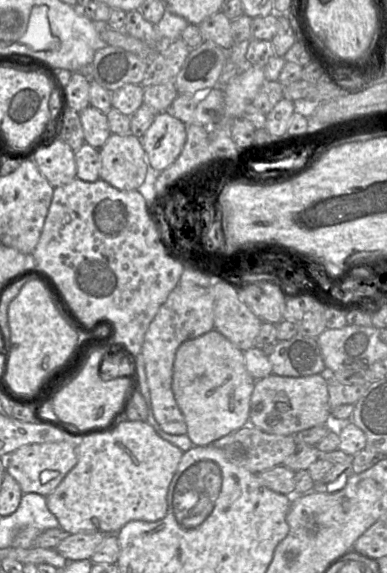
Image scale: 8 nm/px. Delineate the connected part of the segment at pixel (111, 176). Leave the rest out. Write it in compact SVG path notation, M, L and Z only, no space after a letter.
M131 133L110 134L99 149L99 179L121 191L137 190L147 170L140 139Z

